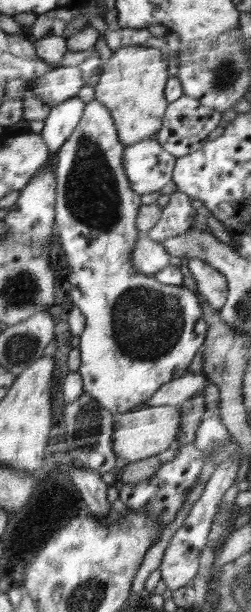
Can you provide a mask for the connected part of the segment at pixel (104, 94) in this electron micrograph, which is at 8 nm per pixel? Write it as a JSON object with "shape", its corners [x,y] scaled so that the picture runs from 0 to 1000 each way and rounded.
{"shape":[[[506,74],[446,83],[446,92],[402,108],[398,131],[378,145],[378,163],[410,167],[446,185],[474,212],[474,229],[498,239],[586,225],[622,225],[649,208],[665,172],[669,119],[641,80]]]}

